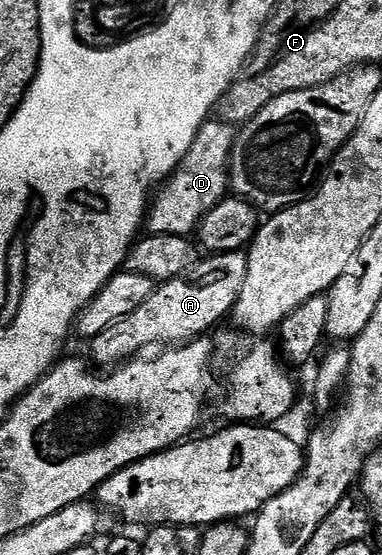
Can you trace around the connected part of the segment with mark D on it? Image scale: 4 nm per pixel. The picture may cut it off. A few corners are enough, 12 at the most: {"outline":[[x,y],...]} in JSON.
{"outline":[[208,119],[148,206],[190,237],[230,189],[235,126]]}

